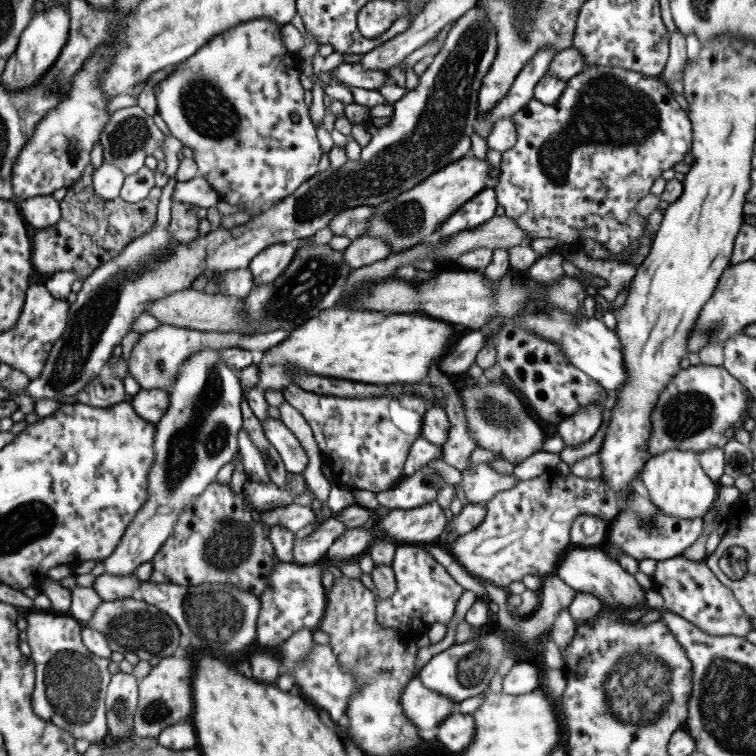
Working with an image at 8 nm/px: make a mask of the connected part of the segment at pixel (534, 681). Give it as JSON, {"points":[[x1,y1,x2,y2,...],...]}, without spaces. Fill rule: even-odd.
{"points":[[515,662,501,679,501,693,518,695,539,688,541,670,542,667,532,662]]}

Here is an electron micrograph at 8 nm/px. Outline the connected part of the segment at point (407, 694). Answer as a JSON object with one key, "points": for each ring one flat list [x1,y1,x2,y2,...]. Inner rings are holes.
{"points":[[416,676,411,677,403,687,399,704,403,716,413,722,419,731,435,728,449,713,457,710,457,704,453,700,447,700,445,696,439,696,437,692,425,688]]}

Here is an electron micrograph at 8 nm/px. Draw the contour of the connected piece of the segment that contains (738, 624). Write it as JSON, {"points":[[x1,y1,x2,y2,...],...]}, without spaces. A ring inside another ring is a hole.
{"points":[[681,555,657,561,650,576,652,587,663,598,662,608,697,626,703,633,711,636,733,635,744,638,752,629,731,590,717,580,717,577,704,564,704,561,692,562]]}

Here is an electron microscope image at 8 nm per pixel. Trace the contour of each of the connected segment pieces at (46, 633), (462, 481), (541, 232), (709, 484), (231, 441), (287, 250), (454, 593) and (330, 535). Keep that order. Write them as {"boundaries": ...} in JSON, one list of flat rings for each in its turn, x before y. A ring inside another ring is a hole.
{"boundaries":[[[27,614,24,618,25,642,34,664,34,687,29,697,37,718,59,727,71,737,101,743,106,734,105,691,109,683,109,659,91,654,81,642,82,623,67,616]],[[486,462,467,466,459,472,458,485,468,504,486,504,495,494,508,490,517,483,517,478,511,473,496,472]],[[592,66,586,68,582,72,569,77,565,81,561,96,553,103,553,105,546,105,538,100,531,99,527,104,521,106,519,110,511,115,513,125,516,130,516,142,512,148,501,153,501,160,499,162,499,177,490,181,490,186,495,190,495,200,497,204,503,208,503,214,517,223,527,235,531,238,556,238,561,244,559,250,573,250,574,247,581,247,585,238,594,238,597,242,602,244,609,253,614,254,614,257,609,260,615,260,621,263,630,263,639,266,645,255,649,252,653,234,645,233,645,220,634,219,631,214,636,214,635,205,637,201,649,193,650,186,658,176,661,176,663,170,669,168,676,168,681,164,681,160,688,153,692,138,691,124,687,114,683,109,678,107,677,102,671,96,672,92,659,78,647,78,641,74,632,72,631,70,624,70,621,67,615,66],[638,239,637,248,632,250,623,259,619,258,619,254,624,253,630,248,633,240]],[[671,449,652,455,645,461,640,476,649,493,649,501,671,518,702,518,712,509,718,496,719,485,713,483,699,466,698,453,690,450]],[[220,347,203,348,195,354,189,354,178,366,177,376,173,386,168,392,169,404,161,418,155,424,153,438,153,464,149,469,148,496,144,506,134,515,133,521,123,532,121,541,113,553,103,559,103,572,113,576,127,576,143,562,150,562,152,557,160,550,163,542,173,532,173,526,181,510,193,502,203,490,215,480,220,466,232,460,237,449,237,432,242,428,240,412,242,391,239,384,238,373,225,366,219,358]],[[275,243,259,251,247,266,253,276,253,287,272,284,287,269,296,249,293,243]],[[397,544,390,567,394,574,395,591,384,599,375,596,374,622,381,629,393,631,401,639,414,643,426,634,431,624,447,627,463,588,445,568,435,562,421,546,403,544]],[[331,515,304,538,293,540,293,563,313,564,322,560,331,544,346,530,338,516]]]}

